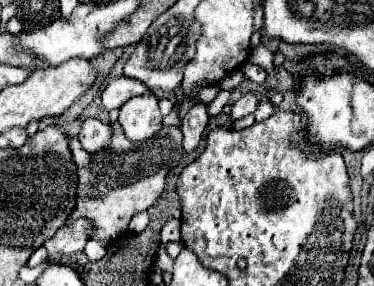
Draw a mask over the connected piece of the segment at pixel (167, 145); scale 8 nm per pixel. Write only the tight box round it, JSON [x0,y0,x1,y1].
[66,121,182,243]

